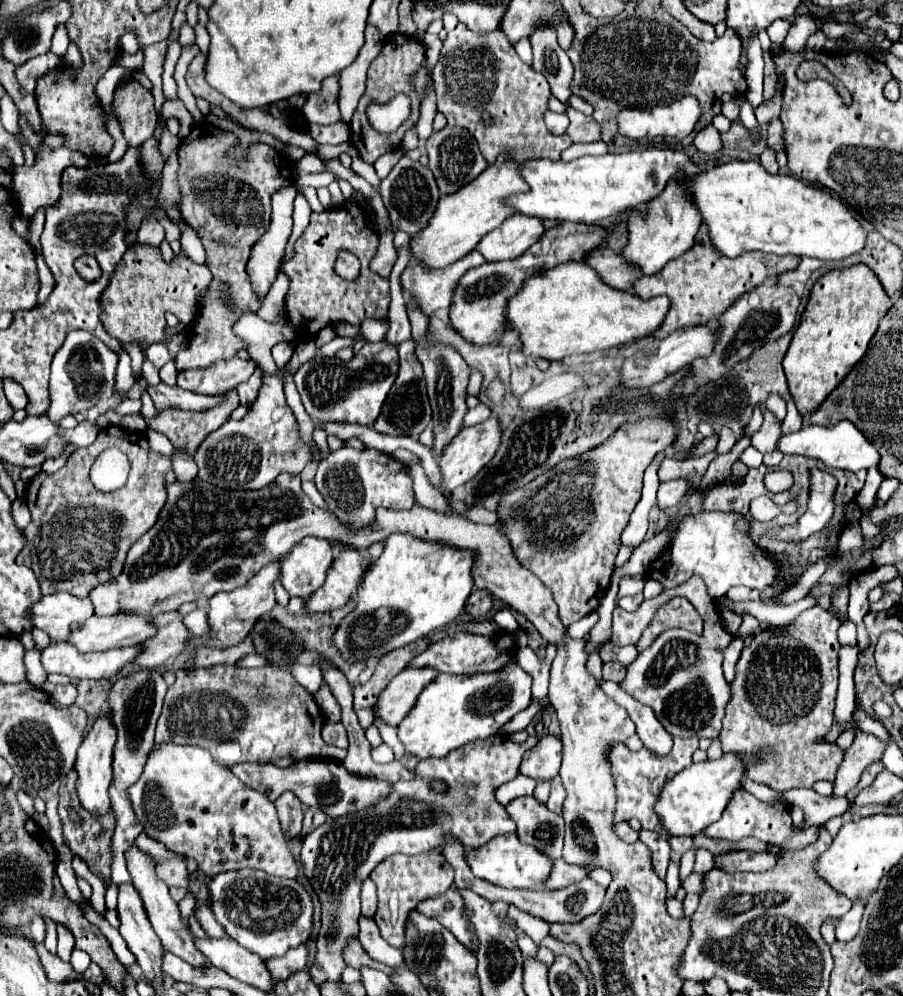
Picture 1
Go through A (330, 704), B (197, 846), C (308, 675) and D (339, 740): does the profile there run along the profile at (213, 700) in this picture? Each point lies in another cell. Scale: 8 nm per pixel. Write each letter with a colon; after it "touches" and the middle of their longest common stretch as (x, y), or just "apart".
A: touches (318, 707)
B: touches (200, 747)
C: touches (300, 682)
D: touches (326, 742)

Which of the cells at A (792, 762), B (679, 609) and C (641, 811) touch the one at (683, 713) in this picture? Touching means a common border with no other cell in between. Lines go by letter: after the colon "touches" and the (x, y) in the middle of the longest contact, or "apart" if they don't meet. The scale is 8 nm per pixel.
A: touches (724, 710)
B: touches (673, 628)
C: touches (687, 736)

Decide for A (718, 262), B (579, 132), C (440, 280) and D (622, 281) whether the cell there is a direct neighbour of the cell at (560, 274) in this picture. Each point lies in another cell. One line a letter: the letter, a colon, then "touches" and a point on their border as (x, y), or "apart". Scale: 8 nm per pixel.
A: touches (653, 297)
B: apart
C: apart
D: touches (604, 281)

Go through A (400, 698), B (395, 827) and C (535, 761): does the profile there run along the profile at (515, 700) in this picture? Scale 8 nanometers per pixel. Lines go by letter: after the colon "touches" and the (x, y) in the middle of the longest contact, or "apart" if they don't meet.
A: touches (417, 699)
B: touches (456, 747)
C: apart

